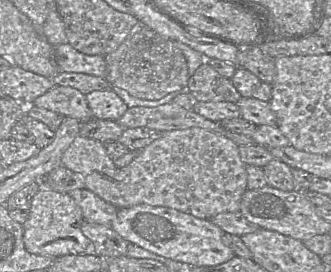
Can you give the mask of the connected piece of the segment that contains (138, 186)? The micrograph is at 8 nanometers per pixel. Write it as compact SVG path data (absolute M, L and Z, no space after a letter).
M200 127L163 132L127 166L118 168L105 145L77 135L62 155L61 165L81 174L86 188L118 209L139 204L164 206L210 220L224 212L239 212L247 187L246 164L232 140Z

